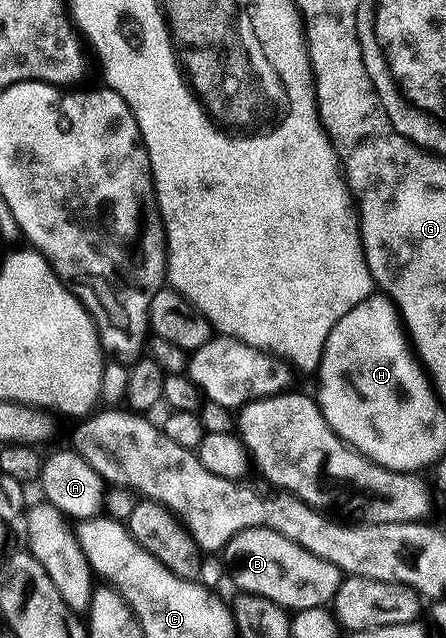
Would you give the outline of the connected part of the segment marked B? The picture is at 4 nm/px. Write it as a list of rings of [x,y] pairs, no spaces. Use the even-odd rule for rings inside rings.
[[[263,525],[248,527],[232,535],[225,549],[221,550],[220,557],[225,572],[228,577],[230,573],[241,592],[263,596],[287,611],[329,606],[344,576],[336,563],[328,563],[328,559],[312,555],[312,551],[300,547],[300,543],[280,535],[280,531],[265,529]]]

